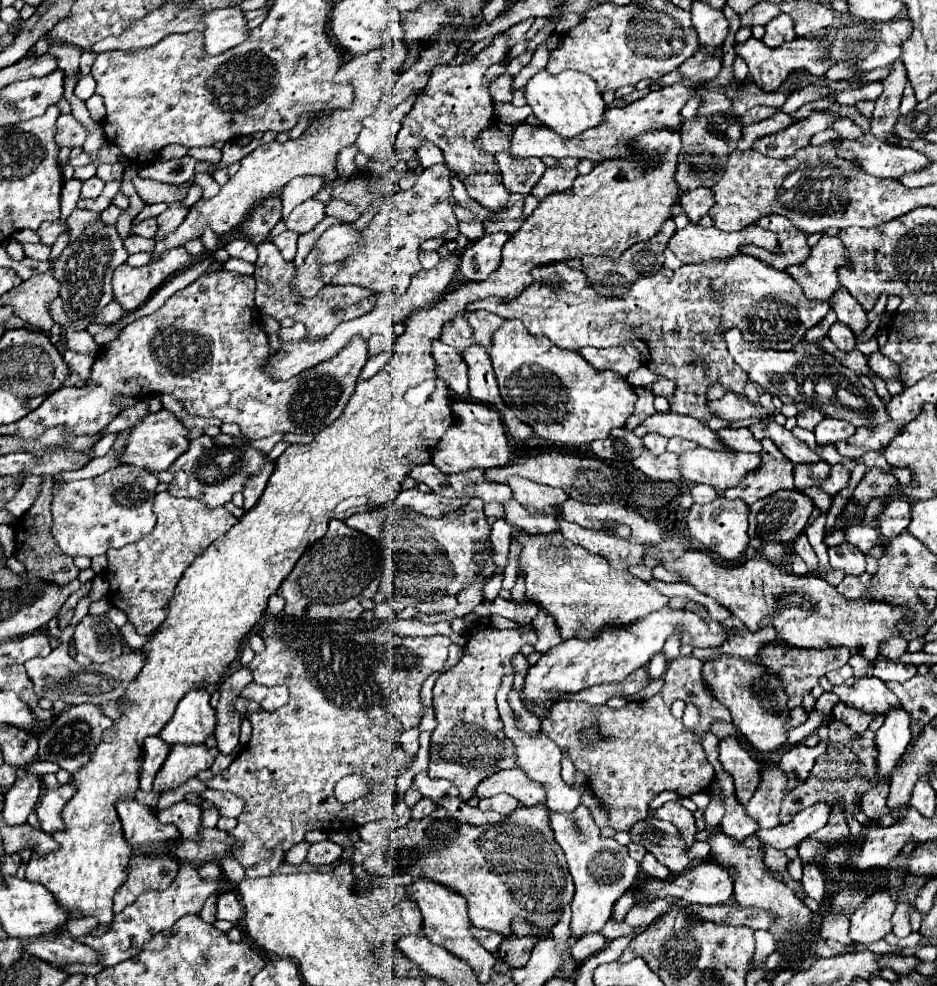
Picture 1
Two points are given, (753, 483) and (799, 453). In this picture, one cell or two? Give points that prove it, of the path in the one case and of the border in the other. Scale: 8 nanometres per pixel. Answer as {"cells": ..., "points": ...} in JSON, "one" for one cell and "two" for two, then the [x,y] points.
{"cells":"two","points":[[761,442],[762,439],[765,438],[771,439],[777,445],[777,448],[780,449],[780,451],[794,464]]}

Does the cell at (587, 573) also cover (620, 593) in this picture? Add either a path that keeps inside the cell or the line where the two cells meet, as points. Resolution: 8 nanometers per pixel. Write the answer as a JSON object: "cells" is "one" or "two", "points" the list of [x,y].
{"cells":"one","points":[[606,580]]}

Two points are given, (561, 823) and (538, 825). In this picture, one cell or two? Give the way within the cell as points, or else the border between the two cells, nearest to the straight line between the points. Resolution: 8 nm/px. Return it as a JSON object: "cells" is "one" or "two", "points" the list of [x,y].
{"cells":"two","points":[[551,812],[550,825],[558,845],[560,845],[565,853],[568,869],[575,885],[575,895],[571,902]]}

